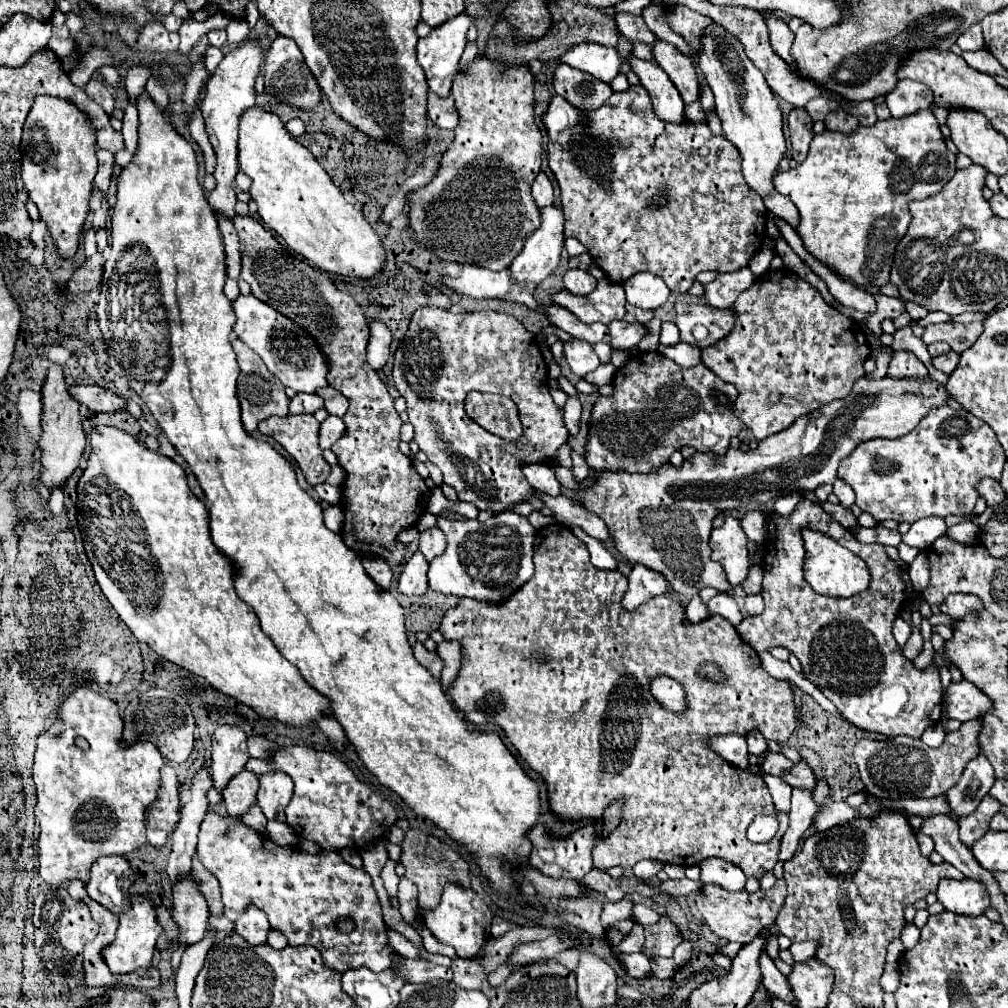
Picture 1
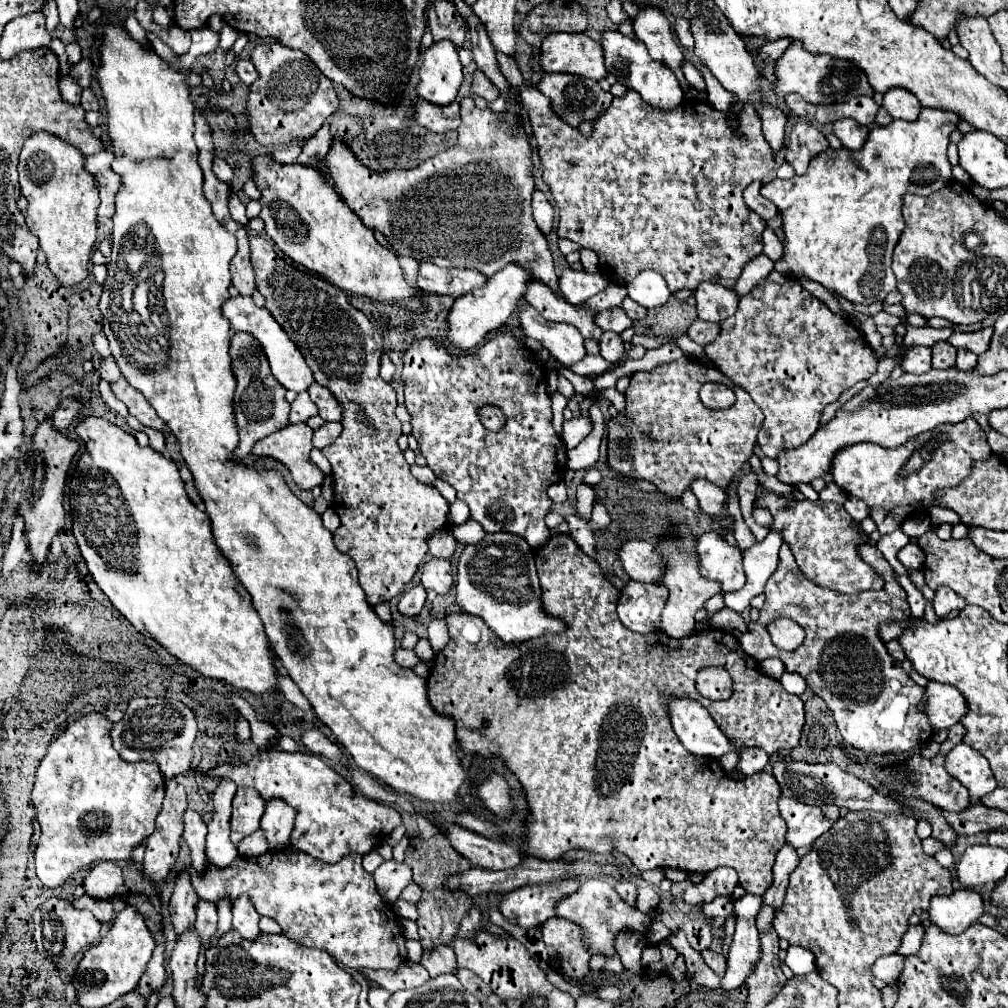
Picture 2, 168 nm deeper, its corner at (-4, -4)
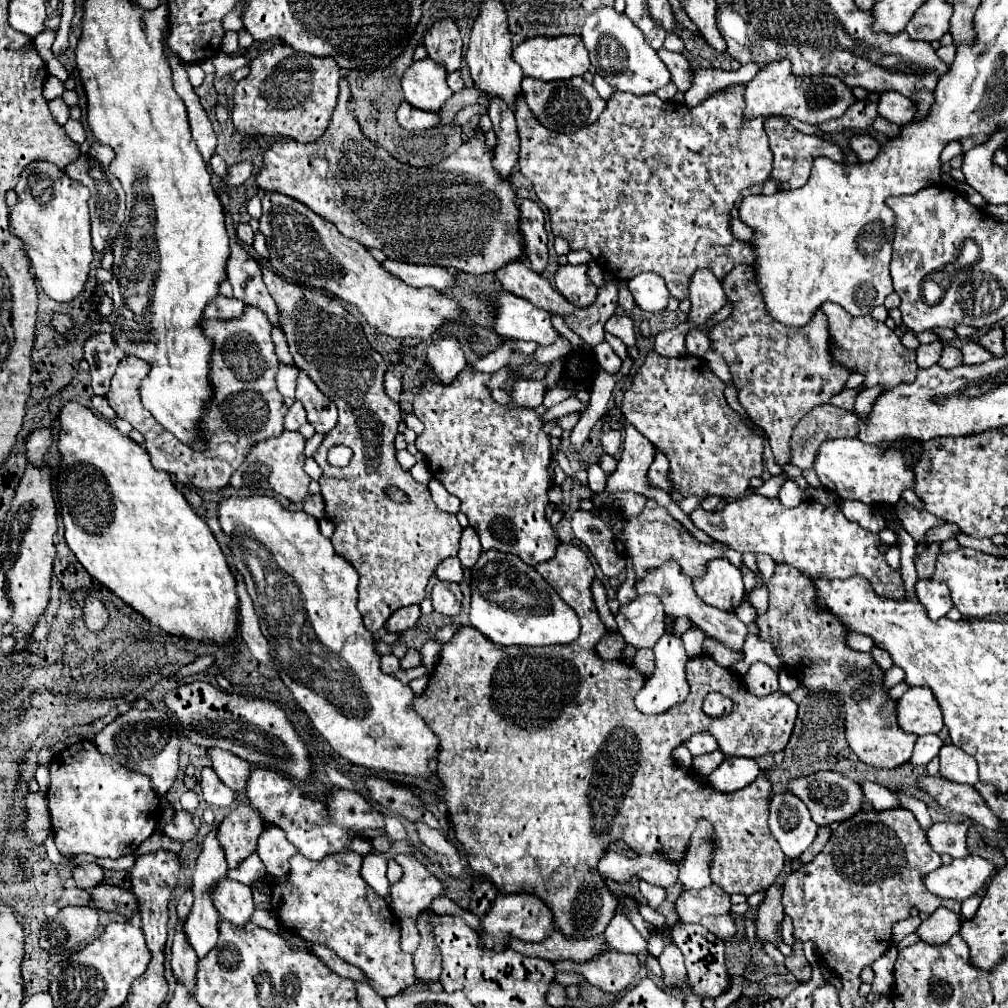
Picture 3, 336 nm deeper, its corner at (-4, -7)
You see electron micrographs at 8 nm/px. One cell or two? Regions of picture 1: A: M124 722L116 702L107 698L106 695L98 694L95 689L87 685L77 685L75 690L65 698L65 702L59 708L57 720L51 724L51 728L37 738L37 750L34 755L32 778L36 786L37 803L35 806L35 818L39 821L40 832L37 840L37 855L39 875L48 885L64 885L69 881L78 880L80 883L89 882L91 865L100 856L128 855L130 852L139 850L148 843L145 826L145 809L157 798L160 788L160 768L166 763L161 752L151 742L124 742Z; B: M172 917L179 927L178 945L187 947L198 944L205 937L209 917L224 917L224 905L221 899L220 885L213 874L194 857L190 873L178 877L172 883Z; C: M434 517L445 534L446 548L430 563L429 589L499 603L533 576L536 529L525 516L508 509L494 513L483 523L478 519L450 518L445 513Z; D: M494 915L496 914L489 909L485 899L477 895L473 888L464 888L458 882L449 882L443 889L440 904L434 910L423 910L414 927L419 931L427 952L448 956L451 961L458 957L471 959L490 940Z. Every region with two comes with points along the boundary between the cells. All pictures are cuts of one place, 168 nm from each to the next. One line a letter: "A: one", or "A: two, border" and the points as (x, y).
A: one
B: two, border (190, 873), (206, 900), (210, 916)
C: one
D: two, border (420, 916), (421, 922), (430, 933), (438, 941), (450, 945), (458, 956)

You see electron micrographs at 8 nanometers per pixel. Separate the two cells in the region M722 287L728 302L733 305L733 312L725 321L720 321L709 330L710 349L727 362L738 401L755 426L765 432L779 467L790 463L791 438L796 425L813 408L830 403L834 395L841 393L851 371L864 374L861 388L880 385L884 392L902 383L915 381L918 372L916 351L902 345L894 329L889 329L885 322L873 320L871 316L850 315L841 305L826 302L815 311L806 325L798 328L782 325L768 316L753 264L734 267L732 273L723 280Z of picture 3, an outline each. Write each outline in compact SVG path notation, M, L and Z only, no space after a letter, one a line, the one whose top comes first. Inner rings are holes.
M753 264L734 267L732 273L723 280L722 287L728 302L733 305L733 312L725 321L720 321L709 330L710 349L727 362L742 409L755 426L763 429L775 462L779 467L783 467L790 463L792 457L791 438L796 425L813 408L830 403L834 395L841 393L847 385L851 371L832 358L831 333L828 332L828 319L822 309L815 311L811 320L798 328L782 325L768 316Z
M826 302L820 309L827 316L828 332L831 333L832 358L844 365L849 371L862 373L865 380L861 388L880 385L886 392L902 383L913 383L918 366L916 351L907 349L900 343L894 329L889 329L885 322L873 320L871 316L854 316L841 305Z

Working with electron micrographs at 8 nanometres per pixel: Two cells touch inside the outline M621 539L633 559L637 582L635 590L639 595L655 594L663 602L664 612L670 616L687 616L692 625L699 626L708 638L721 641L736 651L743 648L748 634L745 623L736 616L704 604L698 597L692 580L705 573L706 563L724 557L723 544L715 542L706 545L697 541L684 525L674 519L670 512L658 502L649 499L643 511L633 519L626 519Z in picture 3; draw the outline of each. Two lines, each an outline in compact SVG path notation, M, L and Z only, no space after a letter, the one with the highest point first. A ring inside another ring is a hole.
M653 499L647 501L640 515L633 517L633 519L626 519L624 534L621 539L625 550L628 551L633 559L636 577L640 579L646 576L646 572L650 571L650 569L659 568L659 566L666 564L670 560L675 560L684 574L694 579L705 573L707 562L724 557L722 552L723 544L715 542L714 544L706 545L697 541L680 521L674 519L665 507L658 505L658 502L653 501Z
M675 560L667 561L666 564L659 566L659 568L652 568L646 572L646 576L641 579L637 578L635 583L635 590L639 595L655 594L659 596L663 602L664 612L670 616L687 616L692 625L699 626L708 638L713 638L717 642L721 641L736 651L743 648L743 641L748 634L748 628L745 623L736 616L736 614L728 613L716 609L716 607L704 604L700 597L698 597L695 588L693 588L692 578L684 574L680 566L676 564Z

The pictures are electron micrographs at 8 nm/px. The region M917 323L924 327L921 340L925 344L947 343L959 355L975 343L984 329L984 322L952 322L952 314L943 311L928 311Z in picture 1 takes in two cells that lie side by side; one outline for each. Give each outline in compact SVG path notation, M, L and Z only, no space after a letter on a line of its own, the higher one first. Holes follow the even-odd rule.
M928 311L927 316L920 318L917 322L920 326L925 327L932 323L944 323L952 321L952 314L943 311Z
M973 321L971 323L932 323L924 327L925 332L921 340L931 345L933 343L947 343L951 351L962 354L975 343L977 338L982 334L984 322Z

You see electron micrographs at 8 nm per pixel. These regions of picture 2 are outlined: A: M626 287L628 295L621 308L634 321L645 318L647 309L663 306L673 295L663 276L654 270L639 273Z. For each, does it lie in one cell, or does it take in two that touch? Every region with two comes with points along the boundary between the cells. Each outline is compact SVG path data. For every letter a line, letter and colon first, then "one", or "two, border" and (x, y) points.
A: two, border (628, 294), (637, 302), (646, 309)

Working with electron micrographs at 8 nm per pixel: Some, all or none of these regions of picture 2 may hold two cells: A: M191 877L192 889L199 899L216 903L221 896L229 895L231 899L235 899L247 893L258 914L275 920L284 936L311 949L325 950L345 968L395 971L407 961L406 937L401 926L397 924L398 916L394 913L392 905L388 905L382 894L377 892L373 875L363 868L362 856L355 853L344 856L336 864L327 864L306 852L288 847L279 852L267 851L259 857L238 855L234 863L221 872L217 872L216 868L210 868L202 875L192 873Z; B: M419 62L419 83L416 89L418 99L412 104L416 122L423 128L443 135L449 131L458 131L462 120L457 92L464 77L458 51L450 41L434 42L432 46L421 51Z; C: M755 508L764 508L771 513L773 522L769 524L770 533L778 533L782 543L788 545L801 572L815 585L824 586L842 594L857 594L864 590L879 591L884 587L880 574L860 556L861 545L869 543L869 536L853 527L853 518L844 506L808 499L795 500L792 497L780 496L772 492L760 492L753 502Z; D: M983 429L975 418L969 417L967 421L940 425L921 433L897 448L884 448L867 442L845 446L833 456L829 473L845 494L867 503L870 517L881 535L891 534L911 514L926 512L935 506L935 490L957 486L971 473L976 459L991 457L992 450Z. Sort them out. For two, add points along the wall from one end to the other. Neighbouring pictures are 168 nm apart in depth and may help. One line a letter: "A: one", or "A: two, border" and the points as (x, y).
A: one
B: two, border (418, 99), (422, 98), (438, 105), (444, 105), (456, 99)
C: one
D: one

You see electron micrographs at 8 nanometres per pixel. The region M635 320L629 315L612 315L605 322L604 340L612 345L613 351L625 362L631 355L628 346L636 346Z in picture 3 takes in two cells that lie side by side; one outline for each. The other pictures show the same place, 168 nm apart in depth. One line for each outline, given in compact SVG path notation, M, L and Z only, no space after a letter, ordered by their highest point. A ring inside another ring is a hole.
M612 315L605 322L604 330L619 337L627 346L636 346L635 320L629 315Z
M606 333L604 340L607 341L609 345L612 345L613 351L617 353L621 360L625 362L626 359L629 359L631 354L628 352L628 346L625 345L619 337L615 337L615 335L611 335L611 333Z

